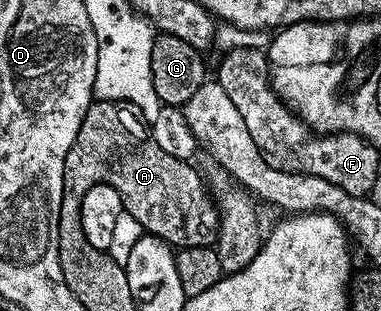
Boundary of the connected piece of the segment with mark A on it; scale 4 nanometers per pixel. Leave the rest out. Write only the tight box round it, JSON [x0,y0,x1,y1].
[60,100,217,248]

